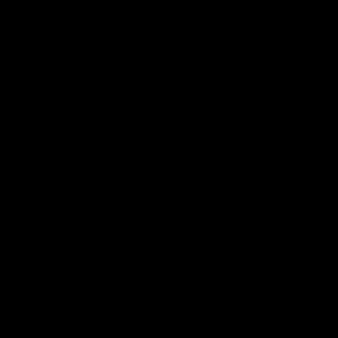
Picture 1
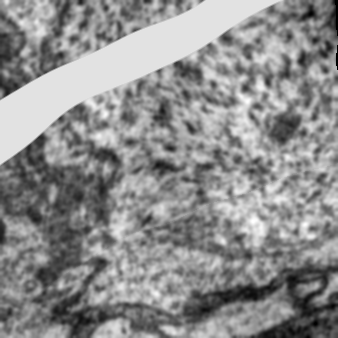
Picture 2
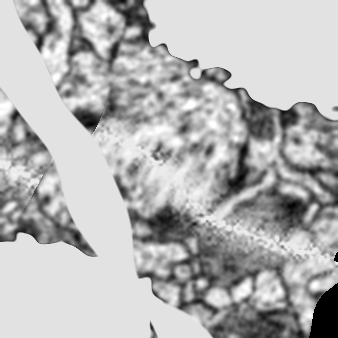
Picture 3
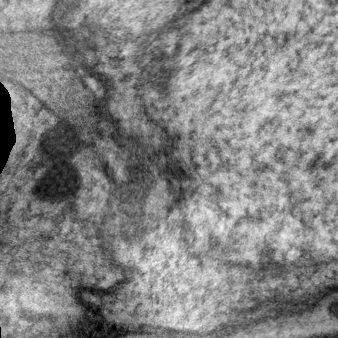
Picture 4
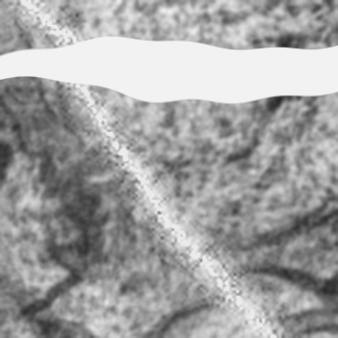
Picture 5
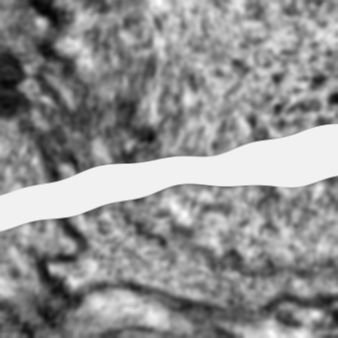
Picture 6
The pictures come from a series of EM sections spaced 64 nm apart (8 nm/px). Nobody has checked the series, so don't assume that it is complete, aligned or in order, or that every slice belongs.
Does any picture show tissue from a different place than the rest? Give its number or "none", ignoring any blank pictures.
3

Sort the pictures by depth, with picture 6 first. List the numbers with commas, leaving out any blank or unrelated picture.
6, 4, 2, 5

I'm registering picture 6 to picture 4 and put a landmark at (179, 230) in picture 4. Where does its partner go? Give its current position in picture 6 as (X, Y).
(135, 217)

